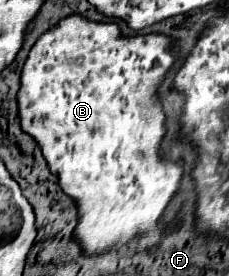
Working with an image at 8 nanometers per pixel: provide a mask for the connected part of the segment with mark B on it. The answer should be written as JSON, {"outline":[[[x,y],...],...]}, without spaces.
{"outline":[[[69,16],[61,20],[57,28],[41,34],[27,56],[17,96],[21,126],[37,138],[65,194],[77,200],[79,224],[75,228],[75,240],[89,254],[101,252],[107,246],[123,246],[133,236],[139,236],[139,250],[153,248],[163,240],[165,230],[157,226],[157,220],[184,177],[181,164],[159,160],[165,116],[155,106],[153,94],[171,64],[173,56],[165,36],[149,34],[121,38],[117,24],[89,22],[81,16]]]}

